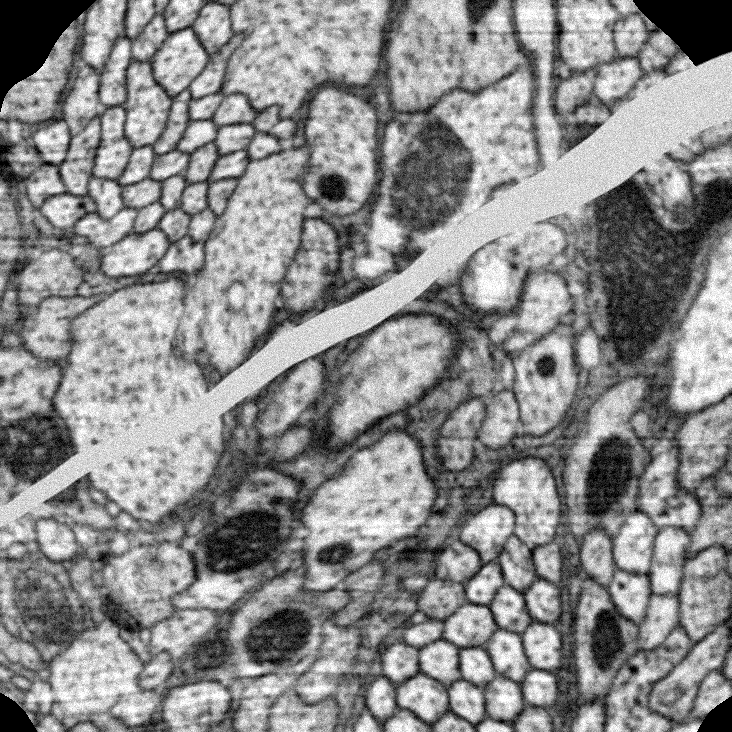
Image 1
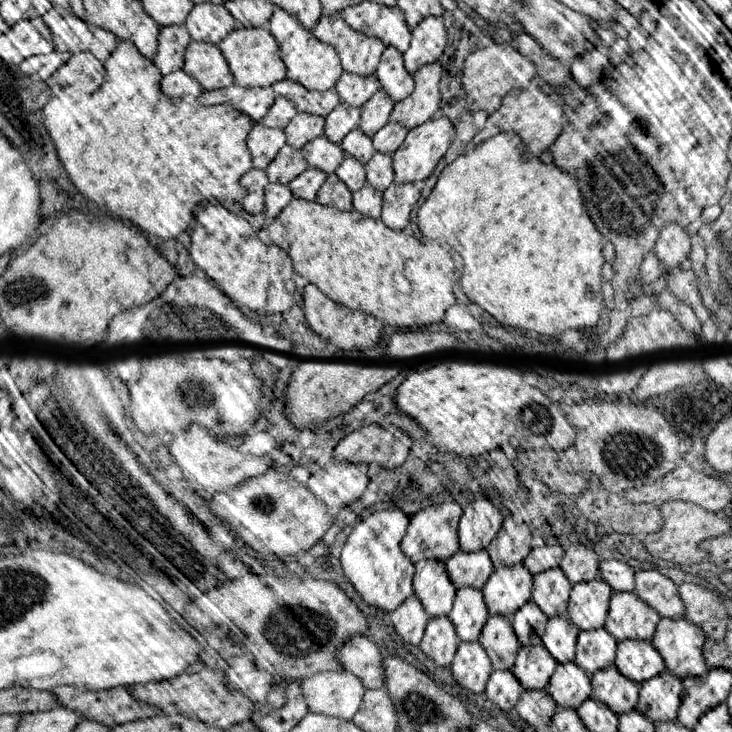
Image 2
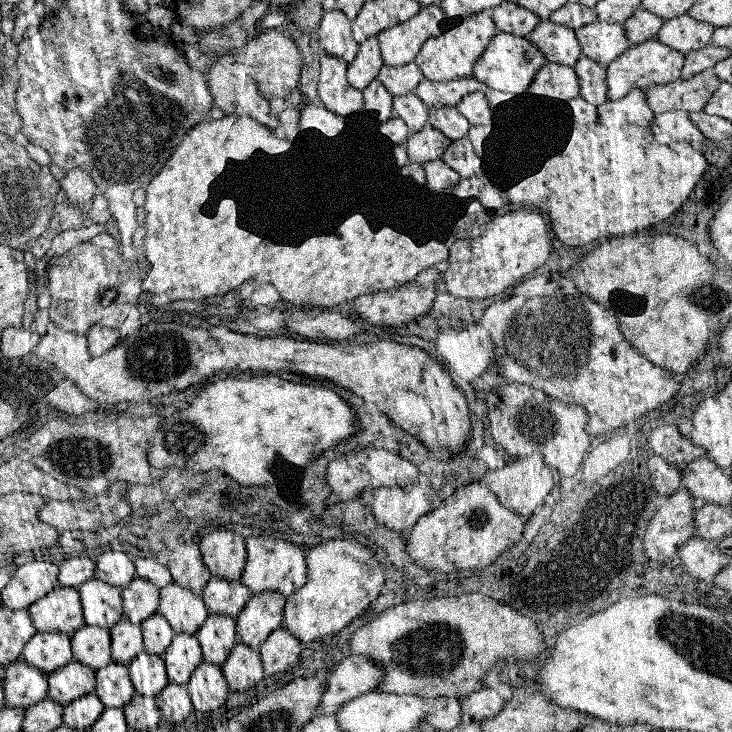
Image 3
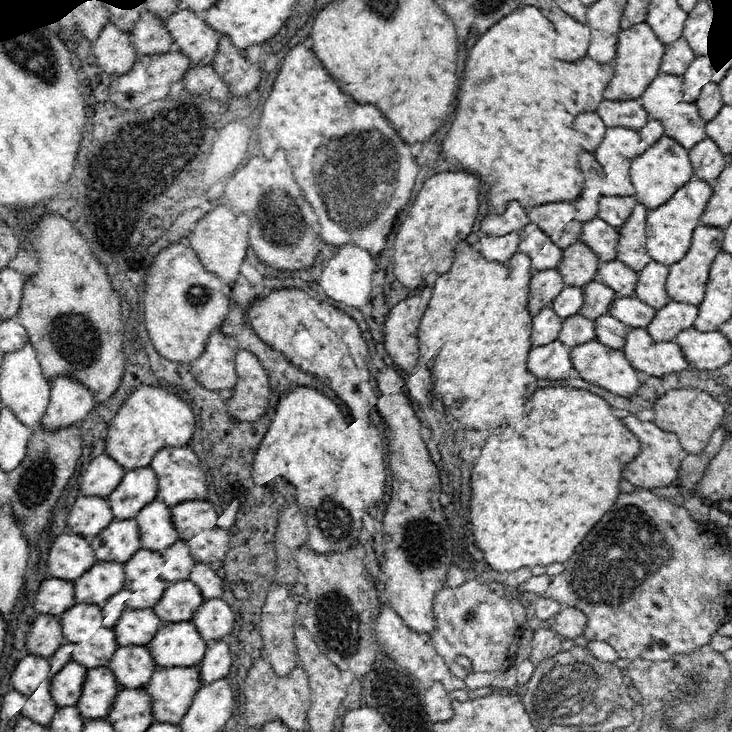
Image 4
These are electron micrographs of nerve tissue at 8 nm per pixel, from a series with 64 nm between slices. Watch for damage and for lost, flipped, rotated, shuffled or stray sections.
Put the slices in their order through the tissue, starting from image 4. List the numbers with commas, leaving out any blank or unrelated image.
4, 3, 2, 1

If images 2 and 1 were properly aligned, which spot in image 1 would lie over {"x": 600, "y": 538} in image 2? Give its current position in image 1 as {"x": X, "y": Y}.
{"x": 370, "y": 662}

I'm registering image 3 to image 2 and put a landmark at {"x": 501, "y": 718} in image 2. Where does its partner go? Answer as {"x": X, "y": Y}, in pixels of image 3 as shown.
{"x": 174, "y": 725}

